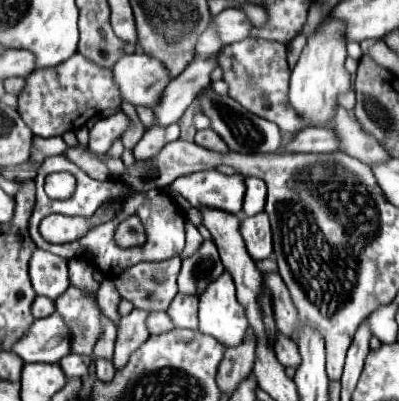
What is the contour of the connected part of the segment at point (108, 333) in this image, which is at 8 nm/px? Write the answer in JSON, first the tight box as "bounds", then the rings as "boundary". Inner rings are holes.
{"bounds":[94,315,115,357],"boundary":[[[101,315],[101,337],[95,343],[94,357],[109,357],[113,355],[113,345],[115,345],[115,323],[111,323],[105,315]]]}

